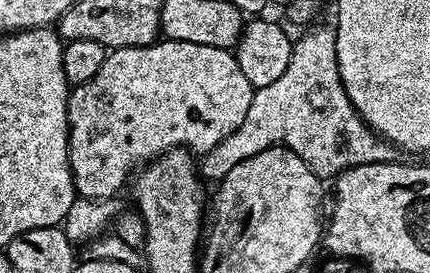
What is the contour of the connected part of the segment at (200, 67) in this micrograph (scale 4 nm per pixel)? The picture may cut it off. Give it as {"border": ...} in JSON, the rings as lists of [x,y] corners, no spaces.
{"border":[[[164,39],[145,47],[118,47],[109,50],[102,61],[102,69],[98,69],[98,73],[94,73],[94,77],[90,77],[90,81],[72,87],[68,93],[68,156],[70,157],[70,169],[77,196],[93,200],[111,199],[119,196],[124,182],[126,182],[126,187],[137,168],[163,155],[165,151],[173,149],[187,149],[193,153],[212,151],[226,137],[230,137],[230,133],[234,133],[234,129],[238,129],[238,125],[242,125],[242,121],[246,118],[246,111],[250,109],[253,90],[250,81],[246,81],[246,76],[242,74],[242,69],[238,69],[235,54],[226,47],[194,45],[194,41]]]}

